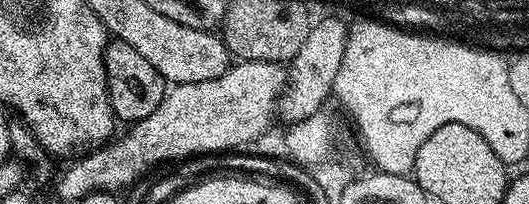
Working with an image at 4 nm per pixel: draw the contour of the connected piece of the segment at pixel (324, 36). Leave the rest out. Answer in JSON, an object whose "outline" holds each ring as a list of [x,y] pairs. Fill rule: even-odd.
{"outline":[[[337,16],[326,20],[325,24],[313,26],[308,38],[304,38],[304,44],[300,46],[300,50],[296,50],[293,60],[289,61],[286,91],[278,102],[280,120],[286,126],[299,124],[301,120],[323,111],[322,103],[326,99],[329,101],[334,91],[337,69],[344,58],[347,35],[347,21]]]}

